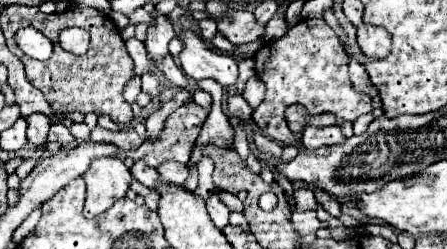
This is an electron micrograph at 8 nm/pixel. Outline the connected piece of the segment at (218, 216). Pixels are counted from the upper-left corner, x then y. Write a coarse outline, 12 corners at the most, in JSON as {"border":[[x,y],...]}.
{"border":[[216,193],[206,201],[214,225],[228,225],[228,207]]}

